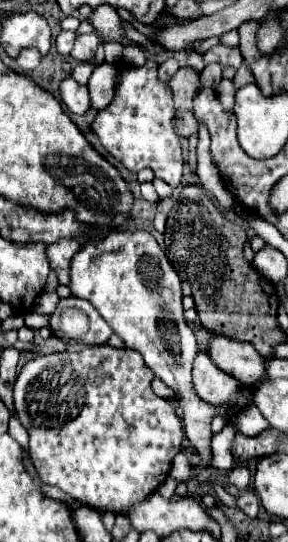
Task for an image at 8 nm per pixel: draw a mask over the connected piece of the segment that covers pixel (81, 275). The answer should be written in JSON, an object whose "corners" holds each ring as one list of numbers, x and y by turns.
{"corners":[[115,231,101,241,87,241,71,261,69,287,75,297,87,299,101,313,101,317,125,341,127,349,143,355,145,365,155,373,155,377,181,393,181,399,177,399,175,405,179,407,187,439,193,447,197,447,201,457,201,463,193,467,193,473,203,475,203,480,215,475,215,469,209,467,211,421,215,415,219,415,227,423,231,415,253,403,253,395,245,395,241,389,237,389,223,405,217,407,201,401,195,395,191,365,199,349,193,331,183,319,181,279,153,235,147,231]]}

